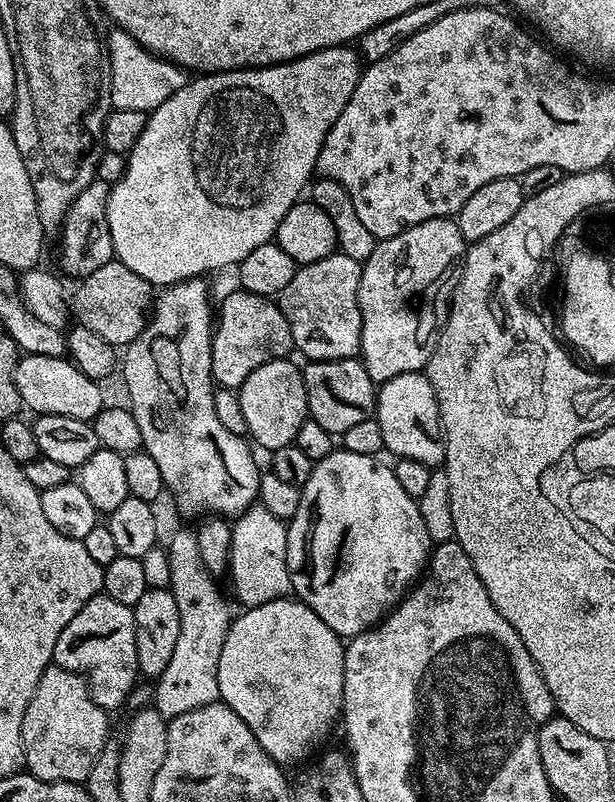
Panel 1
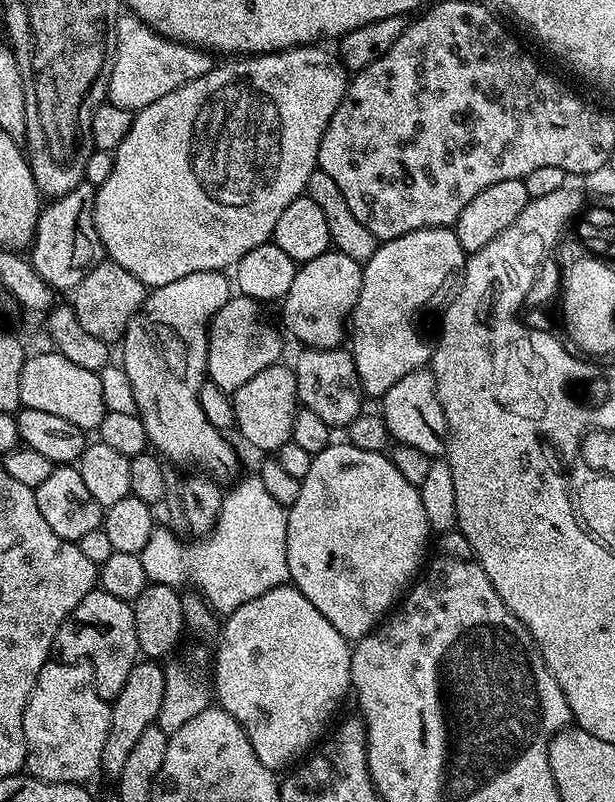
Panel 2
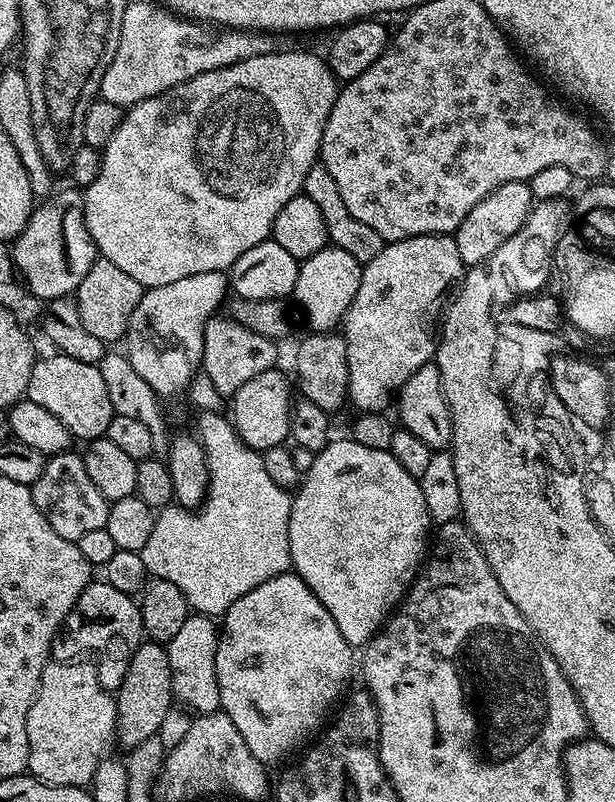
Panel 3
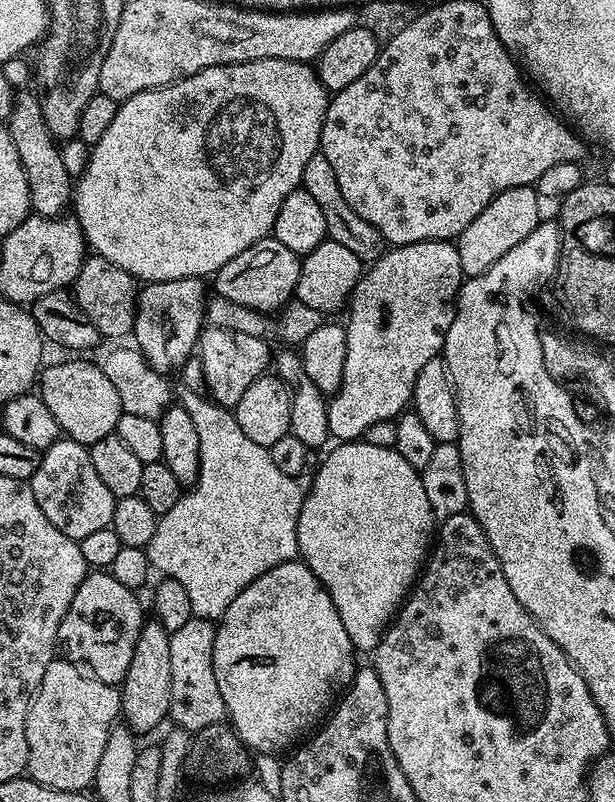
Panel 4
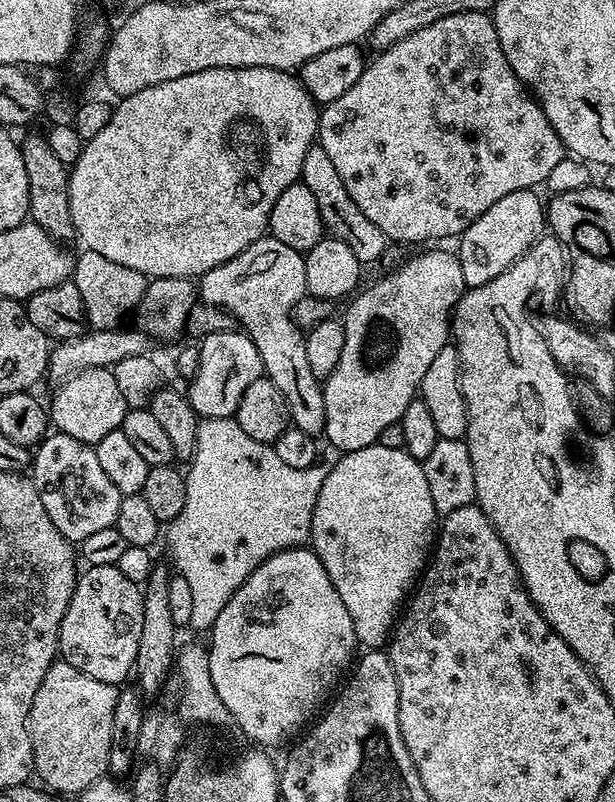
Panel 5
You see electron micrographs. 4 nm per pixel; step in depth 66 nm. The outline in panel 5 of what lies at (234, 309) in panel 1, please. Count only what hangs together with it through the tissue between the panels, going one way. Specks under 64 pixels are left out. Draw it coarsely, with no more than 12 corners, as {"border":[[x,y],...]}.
{"border":[[243,330],[199,341],[187,385],[197,417],[235,417],[264,376]]}

